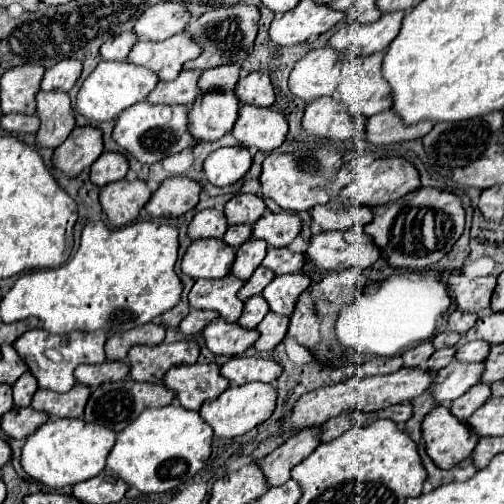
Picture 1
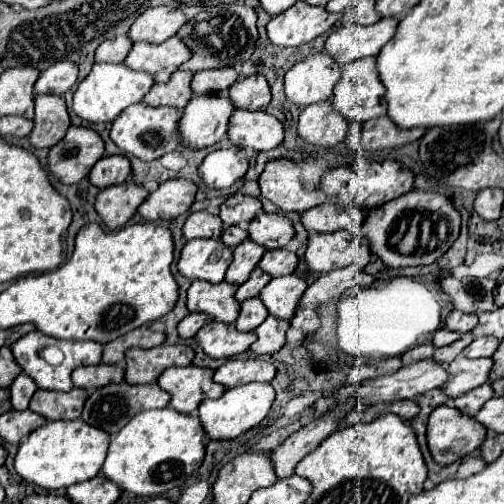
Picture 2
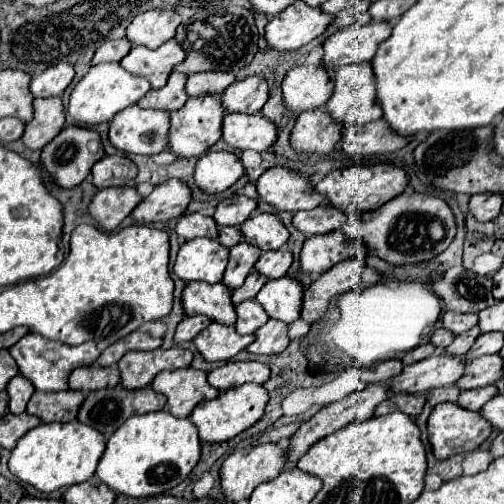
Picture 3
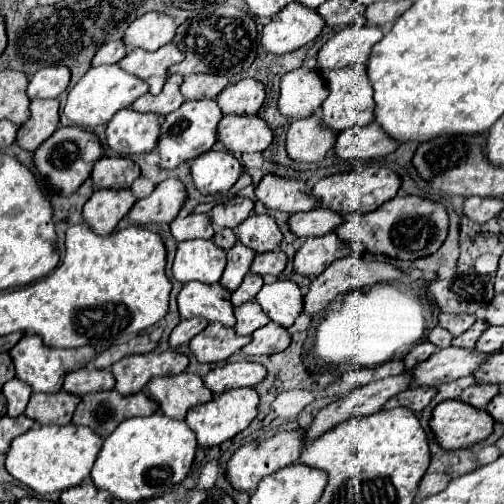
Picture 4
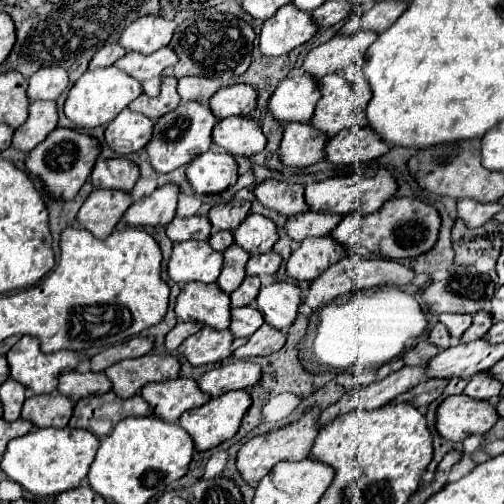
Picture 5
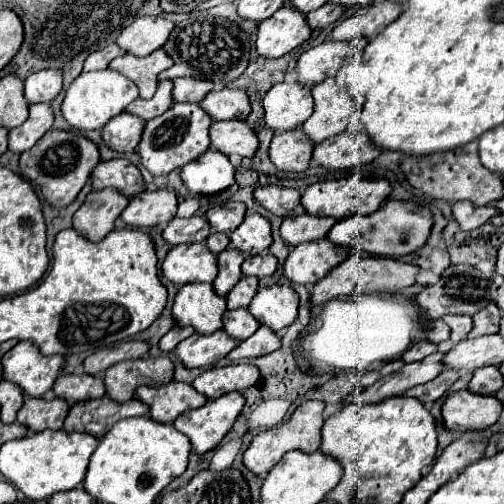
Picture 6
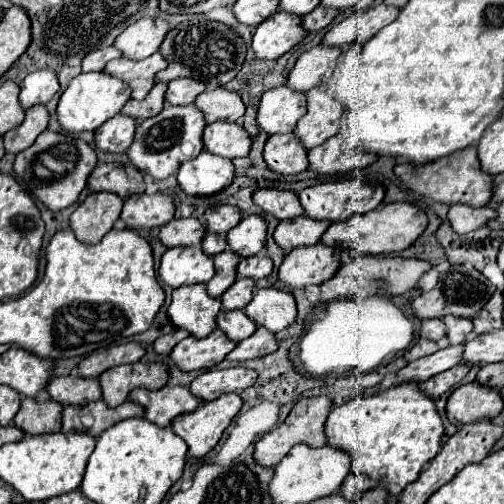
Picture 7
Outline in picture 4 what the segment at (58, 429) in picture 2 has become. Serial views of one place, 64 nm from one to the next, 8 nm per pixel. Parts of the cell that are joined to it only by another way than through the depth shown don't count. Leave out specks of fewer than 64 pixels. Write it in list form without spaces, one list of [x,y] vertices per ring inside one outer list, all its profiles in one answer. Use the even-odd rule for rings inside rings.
[[[34,426],[26,434],[12,440],[6,454],[6,470],[20,484],[32,488],[36,494],[62,492],[78,486],[90,476],[92,464],[102,448],[102,438],[84,426]]]

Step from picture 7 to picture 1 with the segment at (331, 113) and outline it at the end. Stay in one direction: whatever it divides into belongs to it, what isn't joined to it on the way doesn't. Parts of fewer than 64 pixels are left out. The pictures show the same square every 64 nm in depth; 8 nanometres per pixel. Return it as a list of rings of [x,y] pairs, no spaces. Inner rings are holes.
[[[376,52],[366,58],[352,58],[346,64],[348,70],[338,84],[338,100],[348,114],[370,118],[390,110],[390,88],[380,72],[382,56],[384,52]]]

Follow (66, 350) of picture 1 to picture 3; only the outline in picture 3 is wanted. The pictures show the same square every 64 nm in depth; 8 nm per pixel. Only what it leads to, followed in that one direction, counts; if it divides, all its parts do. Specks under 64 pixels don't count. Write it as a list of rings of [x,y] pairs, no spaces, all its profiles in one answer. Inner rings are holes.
[[[30,332],[24,338],[20,338],[12,348],[10,354],[14,356],[20,376],[24,376],[26,380],[32,382],[32,386],[36,390],[42,392],[60,392],[68,388],[68,376],[72,374],[72,370],[80,368],[80,366],[90,366],[98,356],[98,348],[96,344],[80,344],[80,346],[64,346],[64,344],[56,344],[52,340],[44,340],[44,336]],[[50,386],[50,388],[44,388]]]

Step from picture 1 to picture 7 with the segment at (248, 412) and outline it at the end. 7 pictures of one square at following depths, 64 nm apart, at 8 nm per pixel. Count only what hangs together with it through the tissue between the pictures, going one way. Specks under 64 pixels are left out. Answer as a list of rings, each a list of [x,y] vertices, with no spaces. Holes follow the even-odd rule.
[[[224,394],[212,402],[204,402],[190,414],[174,418],[170,428],[188,444],[188,456],[202,458],[218,444],[240,408],[242,398],[238,394]]]

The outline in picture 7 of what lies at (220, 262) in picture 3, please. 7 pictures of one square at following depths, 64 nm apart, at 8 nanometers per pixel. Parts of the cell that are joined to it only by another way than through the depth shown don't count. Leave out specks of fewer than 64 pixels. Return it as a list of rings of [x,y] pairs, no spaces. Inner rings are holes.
[[[200,246],[168,248],[162,256],[158,274],[168,286],[180,288],[184,284],[208,282],[214,276],[214,264]]]

